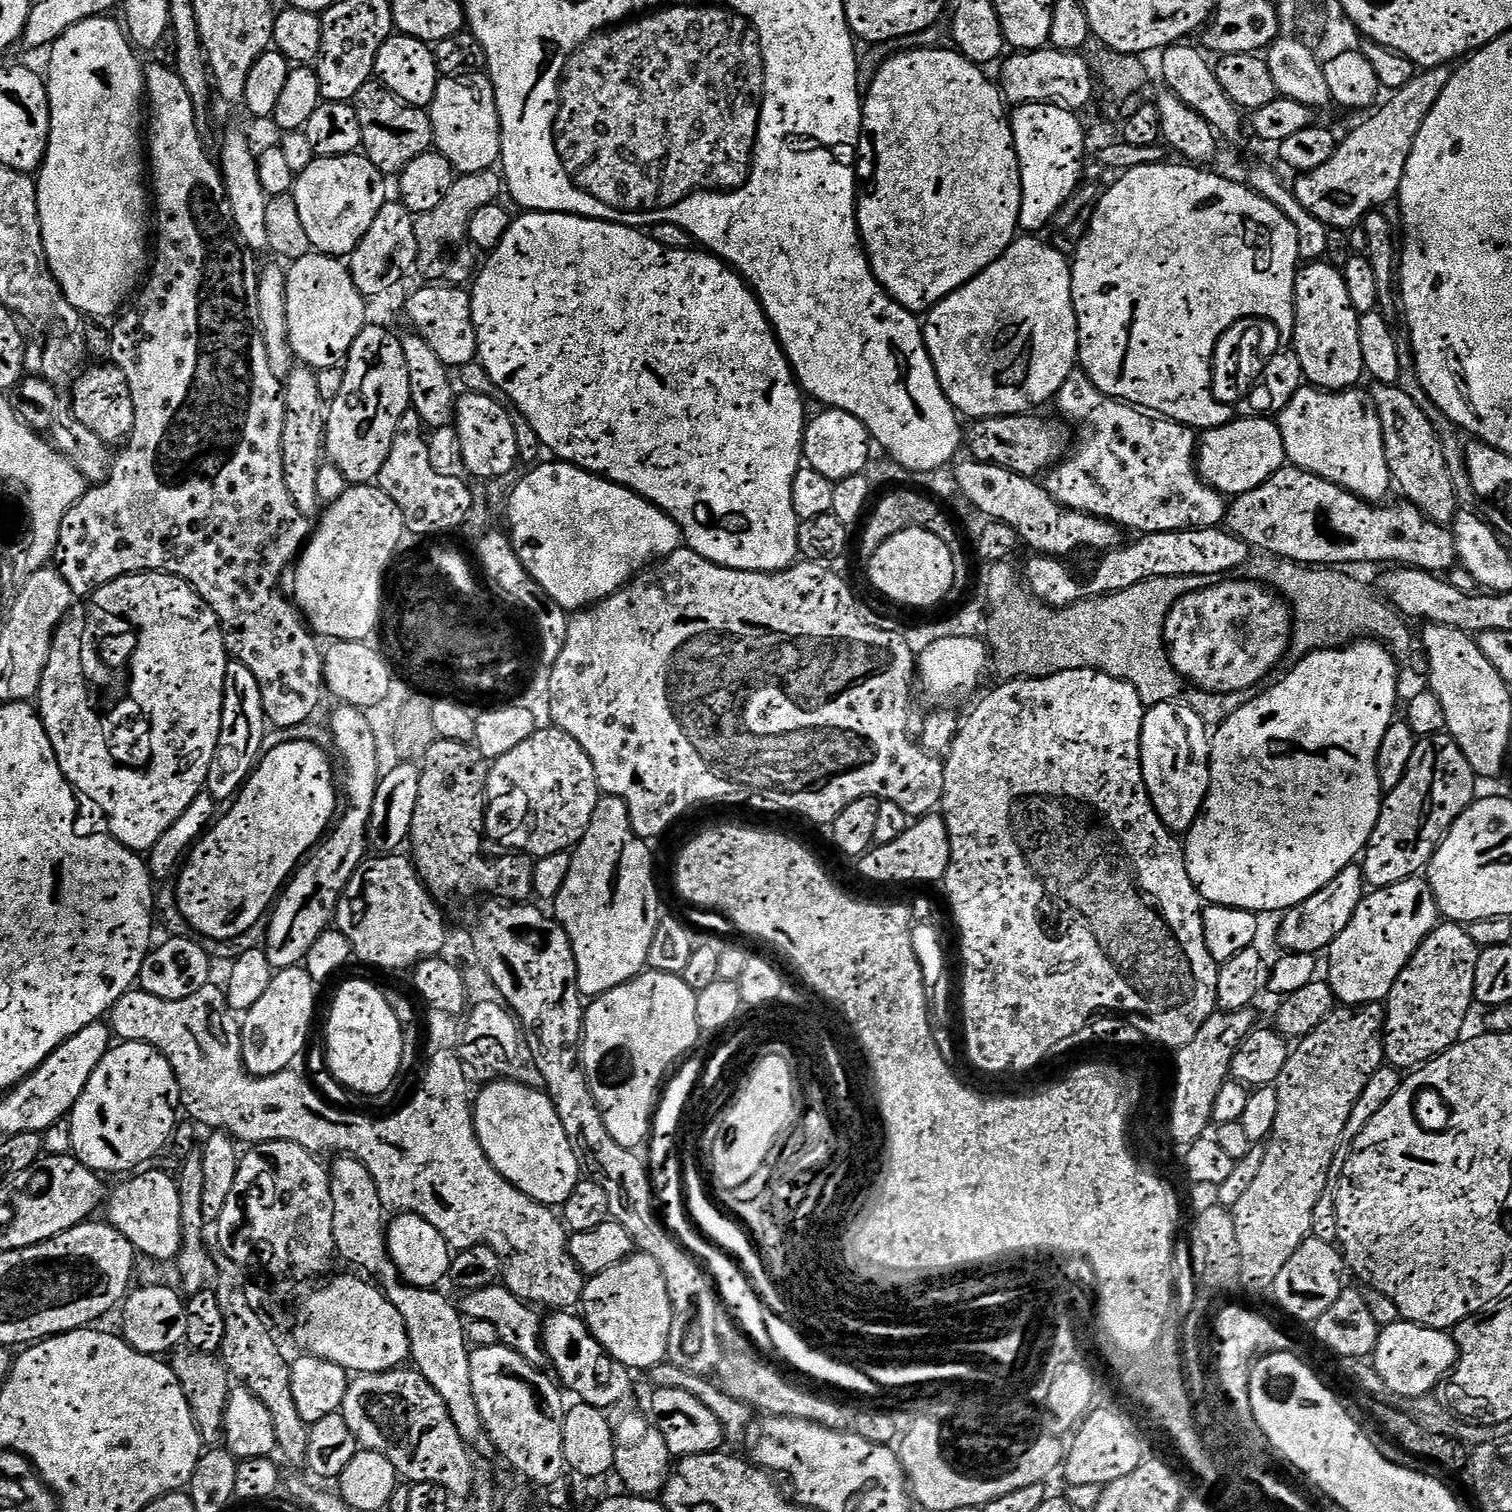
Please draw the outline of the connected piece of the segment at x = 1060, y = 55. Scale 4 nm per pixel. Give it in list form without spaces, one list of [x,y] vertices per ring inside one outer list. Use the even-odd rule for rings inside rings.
[[[1045,46],[1034,52],[1017,51],[1003,61],[999,87],[1009,105],[1047,104],[1059,102],[1069,110],[1081,110],[1092,100],[1094,88],[1094,68],[1083,60],[1083,55],[1074,52],[1061,52],[1059,48]]]

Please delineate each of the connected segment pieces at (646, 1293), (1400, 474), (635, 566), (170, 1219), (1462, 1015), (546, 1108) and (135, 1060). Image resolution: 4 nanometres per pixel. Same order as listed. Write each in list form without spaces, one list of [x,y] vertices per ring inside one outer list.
[[[633,1254],[618,1266],[602,1274],[591,1277],[584,1288],[582,1317],[588,1324],[594,1338],[605,1348],[609,1355],[631,1370],[644,1368],[651,1370],[658,1364],[665,1363],[668,1356],[668,1339],[673,1339],[672,1299],[666,1286],[666,1278],[654,1262],[654,1258],[643,1254]]]
[[[1376,382],[1371,385],[1370,395],[1382,422],[1382,438],[1386,446],[1386,462],[1395,487],[1404,491],[1403,499],[1414,505],[1426,518],[1445,526],[1455,521],[1456,484],[1444,457],[1444,444],[1436,433],[1430,417],[1424,408],[1408,392],[1396,388],[1392,382]]]
[[[551,462],[552,464],[537,463],[533,472],[528,472],[516,484],[516,489],[512,492],[512,497],[508,500],[508,520],[512,523],[510,527],[510,539],[513,548],[516,549],[518,558],[522,566],[538,582],[542,591],[558,606],[566,610],[583,610],[593,604],[600,603],[607,596],[612,596],[619,592],[625,584],[645,571],[653,562],[659,562],[670,553],[675,552],[682,544],[682,533],[678,525],[658,506],[654,506],[646,498],[642,498],[638,493],[632,492],[629,488],[623,488],[620,484],[615,484],[613,480],[605,480],[603,476],[595,476],[592,472],[587,472],[584,468],[579,468],[576,464],[565,464],[563,462]]]
[[[141,1171],[136,1174],[141,1176],[133,1175],[128,1178],[133,1180],[118,1185],[113,1192],[111,1189],[106,1200],[106,1220],[130,1238],[140,1256],[175,1260],[184,1241],[184,1234],[180,1231],[180,1185],[167,1172],[151,1171]]]
[[[1455,922],[1437,923],[1434,931],[1418,946],[1418,950],[1412,955],[1410,962],[1402,970],[1402,974],[1398,974],[1398,978],[1394,982],[1394,986],[1390,990],[1386,1001],[1384,1014],[1384,1058],[1391,1067],[1401,1070],[1412,1070],[1417,1066],[1423,1066],[1429,1060],[1434,1059],[1434,1057],[1441,1056],[1446,1049],[1452,1047],[1453,1044],[1461,1039],[1462,1033],[1460,1031],[1463,1030],[1464,1023],[1468,1020],[1468,1011],[1474,1008],[1474,970],[1478,966],[1480,954],[1481,949],[1476,947],[1474,938],[1470,938],[1467,927]]]
[[[516,1078],[496,1079],[483,1085],[484,1089],[474,1096],[474,1119],[476,1121],[476,1137],[482,1146],[482,1150],[490,1158],[492,1165],[504,1175],[509,1182],[516,1188],[520,1188],[532,1200],[537,1200],[540,1204],[549,1206],[563,1206],[570,1196],[574,1194],[576,1187],[580,1185],[582,1179],[582,1160],[578,1155],[578,1149],[570,1142],[566,1134],[566,1126],[562,1126],[562,1118],[558,1118],[558,1110],[554,1110],[554,1102],[548,1096],[548,1093],[539,1087],[531,1088],[528,1084],[519,1084]]]
[[[129,1040],[127,1042],[120,1042],[117,1043],[115,1046],[109,1048],[108,1052],[104,1057],[102,1058],[102,1062],[98,1062],[98,1066],[94,1070],[94,1074],[90,1074],[90,1082],[86,1082],[86,1090],[82,1090],[82,1094],[78,1098],[78,1102],[76,1103],[75,1106],[73,1106],[72,1111],[70,1113],[70,1121],[72,1120],[72,1148],[71,1151],[74,1153],[76,1159],[81,1160],[87,1168],[92,1169],[93,1172],[97,1174],[105,1174],[104,1172],[128,1172],[131,1173],[133,1170],[139,1169],[141,1166],[139,1164],[144,1164],[147,1162],[152,1162],[155,1161],[155,1158],[157,1154],[162,1150],[162,1146],[168,1141],[170,1138],[170,1134],[172,1131],[176,1129],[176,1125],[178,1123],[178,1117],[176,1117],[176,1112],[178,1113],[178,1109],[180,1108],[180,1091],[178,1090],[178,1082],[174,1078],[174,1070],[170,1066],[170,1062],[166,1062],[166,1058],[159,1052],[157,1048],[154,1046],[150,1046],[149,1044],[139,1044],[137,1040]]]

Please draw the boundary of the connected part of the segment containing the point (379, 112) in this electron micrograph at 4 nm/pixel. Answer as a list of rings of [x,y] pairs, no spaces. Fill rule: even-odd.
[[[379,79],[368,80],[366,86],[362,86],[362,90],[358,90],[354,107],[358,120],[362,122],[363,155],[367,156],[370,163],[383,172],[385,177],[395,177],[403,172],[406,166],[410,166],[410,162],[414,162],[414,158],[426,154],[433,147],[431,115],[425,109],[406,102],[406,98],[398,98],[398,94],[394,94],[394,90],[390,90],[385,84],[380,83]]]

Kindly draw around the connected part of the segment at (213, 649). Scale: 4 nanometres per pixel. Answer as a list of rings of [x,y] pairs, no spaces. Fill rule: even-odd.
[[[131,572],[92,594],[103,608],[134,617],[136,624],[143,629],[144,643],[140,644],[141,651],[136,655],[135,664],[146,664],[146,668],[136,668],[136,700],[140,700],[140,704],[148,708],[148,716],[152,716],[152,724],[156,724],[156,728],[152,728],[152,756],[140,756],[140,760],[136,760],[136,768],[116,768],[116,764],[112,764],[112,756],[108,756],[108,748],[104,748],[104,728],[100,728],[100,720],[96,721],[97,716],[88,712],[88,704],[84,704],[84,684],[80,682],[78,666],[80,626],[74,620],[64,619],[52,639],[50,658],[46,662],[46,670],[40,683],[40,721],[44,723],[50,746],[54,746],[56,761],[68,783],[83,799],[85,796],[86,799],[93,800],[104,811],[104,816],[108,819],[107,831],[118,843],[125,844],[131,852],[147,854],[158,842],[158,838],[162,838],[162,834],[166,834],[166,830],[170,830],[170,826],[174,826],[174,822],[178,822],[178,818],[186,814],[190,802],[194,802],[194,798],[205,791],[222,730],[224,683],[230,657],[224,644],[224,632],[220,629],[219,618],[210,605],[193,590],[192,585],[182,578],[171,576],[168,572]],[[64,688],[68,692],[68,696],[64,696],[68,698],[68,702],[64,700],[62,704]]]

